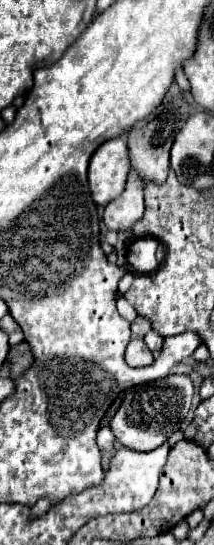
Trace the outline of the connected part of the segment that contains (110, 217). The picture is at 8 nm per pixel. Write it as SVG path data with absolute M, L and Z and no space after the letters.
M132 169L128 173L128 183L124 193L110 201L104 209L104 223L112 231L126 231L130 229L136 221L142 219L144 213L144 183L138 179L138 173Z

